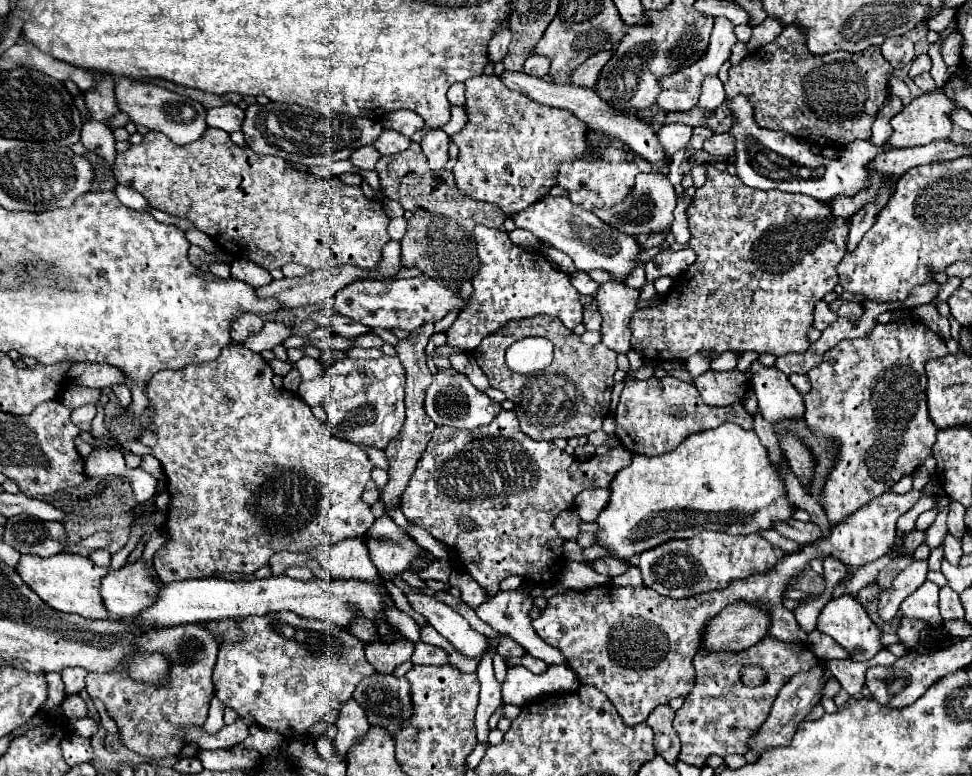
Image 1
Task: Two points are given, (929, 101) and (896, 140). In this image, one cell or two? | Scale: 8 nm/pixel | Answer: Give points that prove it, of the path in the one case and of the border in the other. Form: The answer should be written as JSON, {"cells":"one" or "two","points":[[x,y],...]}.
{"cells":"one","points":[[912,134]]}

